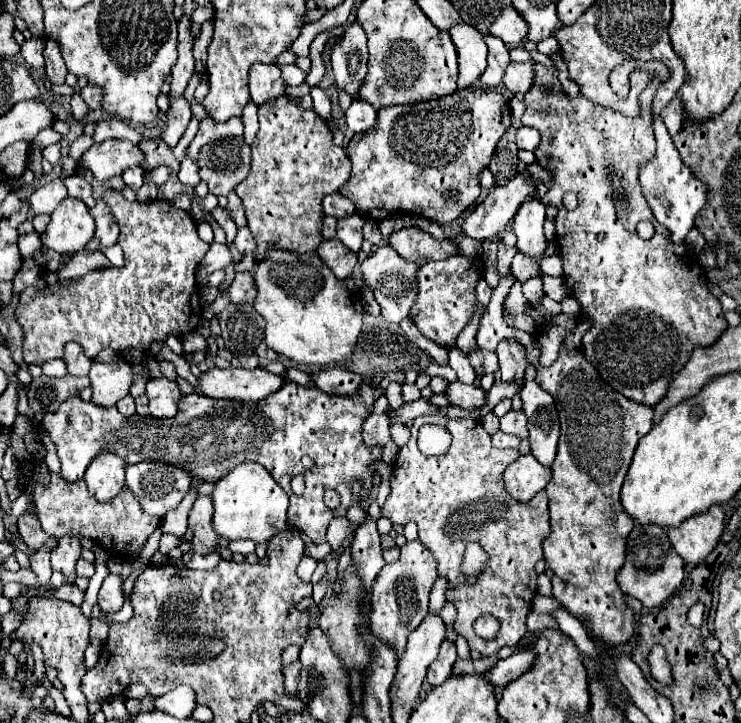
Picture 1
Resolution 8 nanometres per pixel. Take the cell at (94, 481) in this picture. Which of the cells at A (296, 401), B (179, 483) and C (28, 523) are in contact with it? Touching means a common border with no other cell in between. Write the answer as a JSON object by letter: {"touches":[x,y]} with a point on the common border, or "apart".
{"A":{"touches":[103,452]},"B":{"touches":[125,475]},"C":"apart"}

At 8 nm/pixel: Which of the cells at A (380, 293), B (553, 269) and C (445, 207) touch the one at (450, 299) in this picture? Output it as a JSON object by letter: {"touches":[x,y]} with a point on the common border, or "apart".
{"A":{"touches":[417,290]},"B":"apart","C":"apart"}

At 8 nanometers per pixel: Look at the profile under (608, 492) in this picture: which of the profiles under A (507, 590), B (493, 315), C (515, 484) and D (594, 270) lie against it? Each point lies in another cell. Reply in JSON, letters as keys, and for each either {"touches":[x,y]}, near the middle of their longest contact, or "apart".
{"A":{"touches":[549,523]},"B":{"touches":[532,343]},"C":{"touches":[550,477]},"D":{"touches":[610,385]}}

